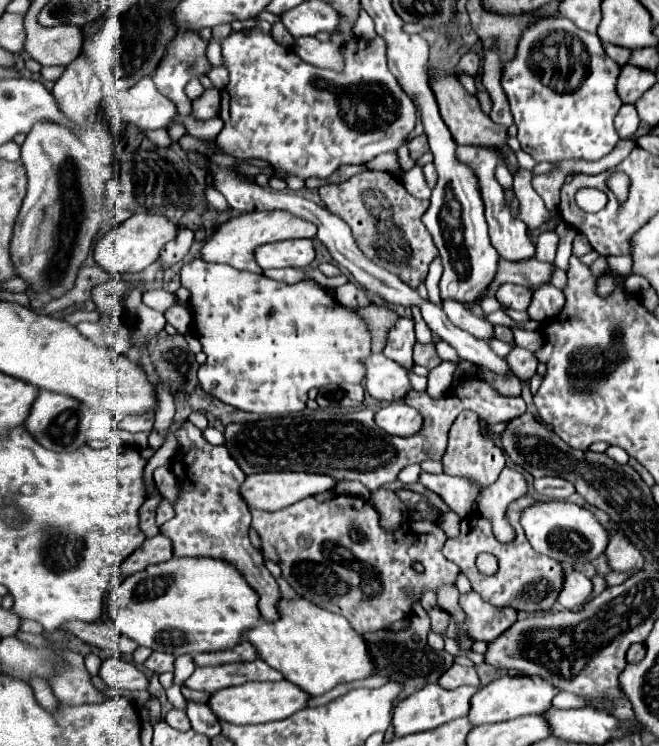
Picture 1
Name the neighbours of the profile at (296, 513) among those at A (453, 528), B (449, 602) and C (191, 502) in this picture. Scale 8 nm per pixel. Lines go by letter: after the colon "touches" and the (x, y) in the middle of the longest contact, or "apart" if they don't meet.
A: touches (442, 528)
B: touches (445, 586)
C: touches (251, 517)

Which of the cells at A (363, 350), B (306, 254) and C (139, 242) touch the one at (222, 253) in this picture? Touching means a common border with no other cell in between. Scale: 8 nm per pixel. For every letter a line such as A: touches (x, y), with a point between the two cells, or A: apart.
A: touches (230, 265)
B: touches (277, 241)
C: apart

